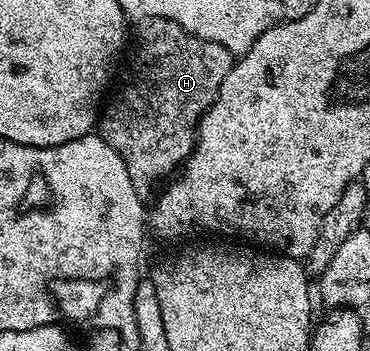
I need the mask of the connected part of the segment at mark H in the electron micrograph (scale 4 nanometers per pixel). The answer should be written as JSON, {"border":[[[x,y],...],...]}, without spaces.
{"border":[[[152,18],[140,26],[143,27],[135,38],[131,59],[123,70],[123,83],[112,96],[111,103],[104,110],[102,107],[97,130],[109,144],[109,148],[113,148],[117,156],[125,160],[125,168],[136,190],[140,195],[147,196],[154,182],[162,183],[170,179],[191,157],[195,149],[199,120],[215,103],[221,84],[231,71],[233,56],[221,44],[213,44],[209,40],[193,36],[173,20]]]}

